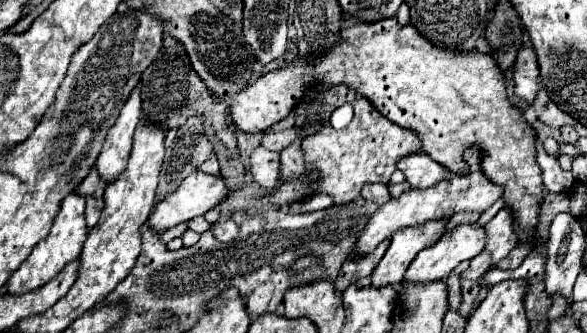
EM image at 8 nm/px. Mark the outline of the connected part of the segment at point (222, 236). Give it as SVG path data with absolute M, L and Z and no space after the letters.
M233 220L219 222L219 224L215 224L211 230L213 230L213 236L215 236L219 242L229 242L229 240L233 240L233 238L237 236L237 232L239 232L239 228L237 228L237 224L235 224Z

